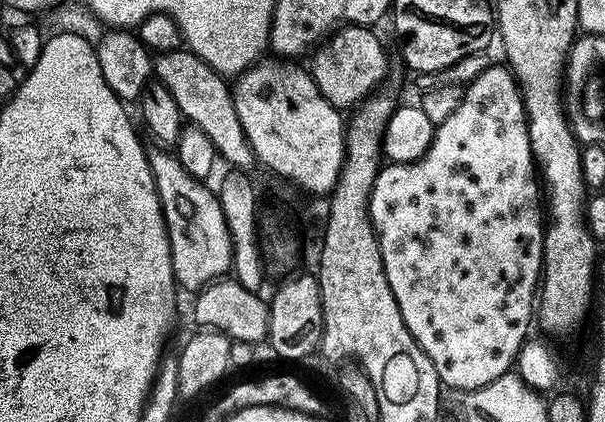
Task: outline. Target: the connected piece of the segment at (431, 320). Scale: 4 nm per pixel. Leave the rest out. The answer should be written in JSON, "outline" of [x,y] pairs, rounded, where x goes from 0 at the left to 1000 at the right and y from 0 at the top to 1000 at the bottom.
{"outline":[[[817,149],[810,164],[769,204],[769,216],[760,254],[755,254],[731,296],[719,303],[714,339],[693,382],[638,386],[626,398],[625,424],[612,455],[612,526],[625,559],[635,652],[661,727],[661,746],[674,784],[701,832],[701,841],[714,851],[714,870],[721,870],[726,905],[739,924],[782,927],[807,917],[807,908],[826,898],[826,889],[845,882],[856,853],[856,834],[873,806],[869,787],[876,780],[876,758],[881,763],[886,751],[886,697],[891,692],[896,664],[899,476],[893,464],[893,429],[886,417],[883,360],[876,346],[876,289],[869,273],[869,244],[848,173],[835,152]]]}

